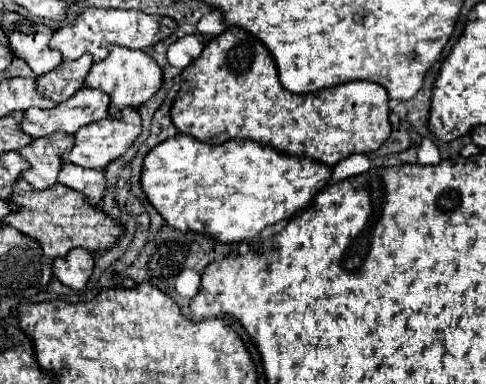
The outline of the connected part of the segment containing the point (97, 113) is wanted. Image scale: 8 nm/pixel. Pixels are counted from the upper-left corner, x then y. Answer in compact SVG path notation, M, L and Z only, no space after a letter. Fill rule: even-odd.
M83 88L71 100L57 104L51 110L29 108L25 110L25 120L21 122L23 132L33 138L49 136L55 130L75 134L79 128L99 122L109 116L109 96L103 90Z

